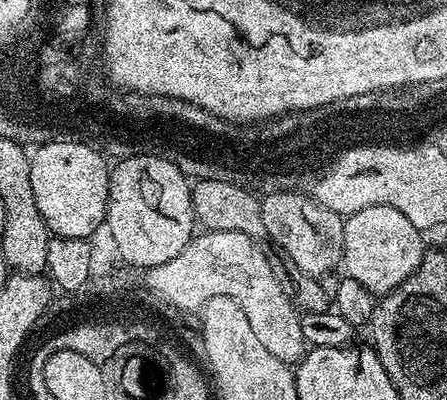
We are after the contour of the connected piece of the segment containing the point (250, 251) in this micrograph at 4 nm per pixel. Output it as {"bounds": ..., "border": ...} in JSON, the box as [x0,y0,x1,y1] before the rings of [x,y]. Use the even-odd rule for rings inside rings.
{"bounds":[143,231,306,363],"border":[[[238,231],[197,232],[170,263],[162,263],[143,274],[143,288],[160,293],[159,298],[176,301],[184,309],[195,309],[204,297],[222,291],[246,311],[246,320],[254,335],[258,335],[258,343],[270,355],[286,363],[299,362],[306,352],[302,317],[296,314],[283,283],[276,278],[267,255],[256,244],[253,238]]]}

